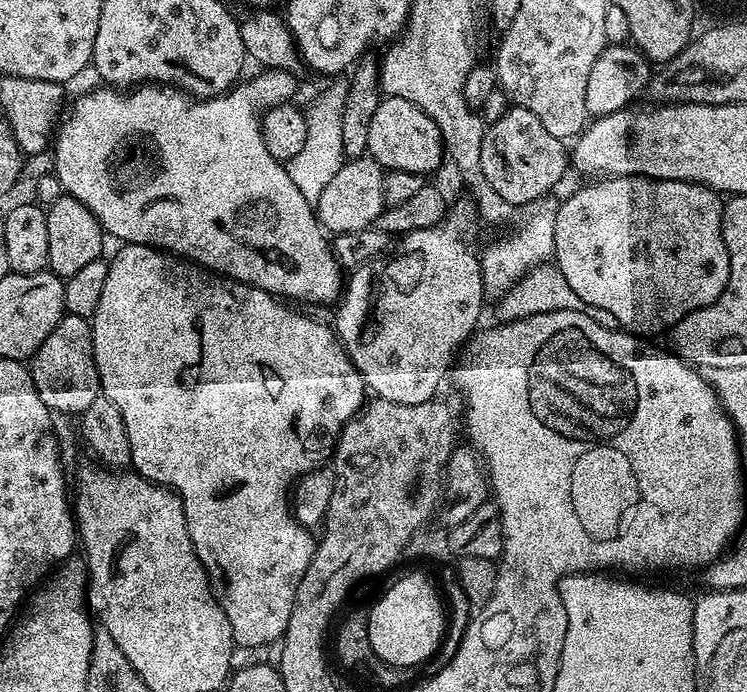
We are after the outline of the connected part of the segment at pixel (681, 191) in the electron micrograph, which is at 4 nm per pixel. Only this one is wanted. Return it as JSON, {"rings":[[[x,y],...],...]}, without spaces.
{"rings":[[[610,176],[597,179],[597,181],[597,184],[588,184],[585,188],[578,189],[573,196],[566,197],[562,202],[559,201],[556,209],[556,221],[554,222],[554,250],[556,251],[556,255],[554,263],[559,268],[562,278],[566,278],[566,283],[570,285],[570,290],[574,290],[574,294],[578,294],[578,298],[582,298],[582,302],[586,302],[590,306],[598,306],[598,310],[606,310],[606,314],[613,316],[621,329],[633,334],[639,334],[644,338],[651,337],[651,332],[660,332],[663,328],[664,331],[671,329],[672,325],[677,324],[682,318],[686,318],[686,314],[713,304],[722,294],[722,290],[728,287],[728,279],[730,278],[730,254],[726,250],[726,242],[722,238],[721,197],[713,192],[711,188],[706,187],[705,184],[693,184],[690,180],[651,180],[648,176]]]}

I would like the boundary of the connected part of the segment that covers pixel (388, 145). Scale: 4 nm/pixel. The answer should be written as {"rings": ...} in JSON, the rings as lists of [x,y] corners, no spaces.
{"rings":[[[384,96],[374,118],[370,118],[367,155],[380,163],[380,167],[393,172],[429,174],[440,163],[445,163],[444,139],[430,114],[418,110],[406,98]]]}

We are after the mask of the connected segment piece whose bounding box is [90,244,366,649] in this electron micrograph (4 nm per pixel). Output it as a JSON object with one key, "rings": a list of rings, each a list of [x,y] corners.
{"rings":[[[124,244],[121,247],[121,252],[116,257],[111,257],[108,273],[106,274],[106,286],[102,289],[102,299],[98,301],[98,310],[90,317],[92,325],[92,341],[94,342],[94,362],[98,366],[98,378],[100,379],[100,390],[103,396],[110,398],[110,402],[114,402],[114,406],[118,406],[118,410],[122,414],[122,422],[126,422],[126,434],[130,438],[130,454],[132,455],[131,467],[139,472],[141,476],[147,480],[152,480],[156,484],[163,484],[173,489],[177,496],[184,504],[184,513],[186,514],[186,522],[188,523],[188,533],[192,539],[194,550],[198,554],[198,558],[202,562],[202,566],[208,571],[209,581],[213,585],[224,587],[223,605],[226,618],[232,627],[232,639],[237,645],[240,644],[244,648],[260,648],[279,641],[284,635],[286,626],[290,622],[290,614],[294,610],[294,598],[298,586],[302,582],[302,578],[306,574],[306,570],[310,566],[313,554],[316,553],[316,545],[318,543],[315,535],[311,536],[309,529],[301,524],[295,515],[290,511],[290,493],[293,491],[294,485],[301,477],[317,471],[321,467],[320,460],[327,461],[333,455],[336,442],[340,439],[340,431],[344,429],[345,424],[348,424],[352,417],[357,415],[363,409],[366,403],[366,389],[362,374],[354,366],[354,362],[350,362],[350,358],[346,354],[346,350],[340,345],[340,339],[336,336],[335,331],[331,327],[328,328],[324,324],[319,324],[316,320],[311,320],[308,316],[303,316],[300,312],[295,312],[295,307],[289,306],[283,299],[277,298],[264,292],[261,288],[252,288],[248,284],[240,284],[236,280],[229,280],[226,276],[221,276],[219,272],[210,272],[207,268],[191,263],[175,254],[169,254],[163,250],[149,248],[147,244]]]}

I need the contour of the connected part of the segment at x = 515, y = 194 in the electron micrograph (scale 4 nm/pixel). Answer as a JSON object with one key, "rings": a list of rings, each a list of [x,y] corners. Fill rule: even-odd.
{"rings":[[[508,106],[508,109],[497,118],[493,124],[489,123],[484,129],[482,138],[482,174],[506,202],[513,206],[520,204],[534,204],[543,199],[544,194],[548,193],[564,176],[566,170],[570,168],[570,156],[565,143],[554,137],[546,130],[546,126],[539,121],[536,114],[530,114],[530,110]]]}

